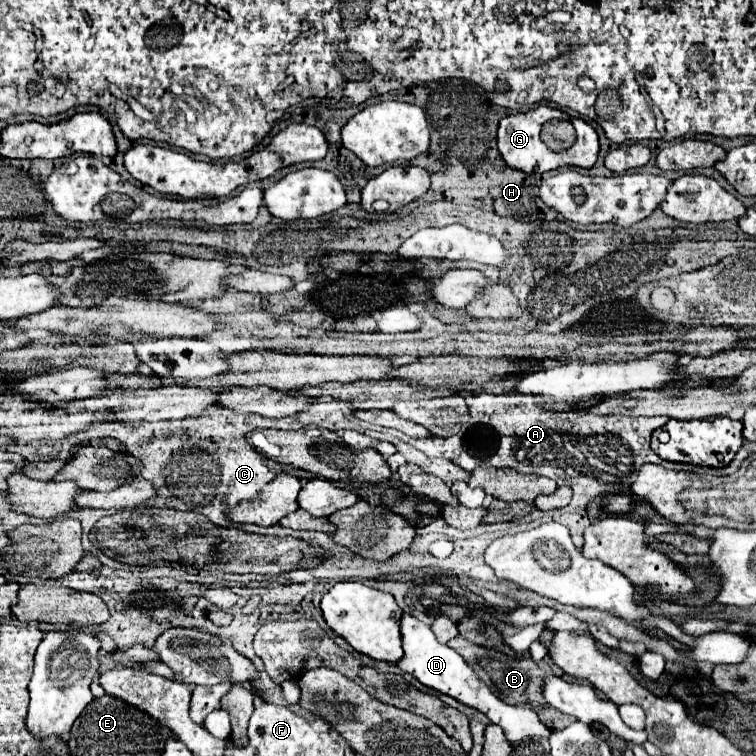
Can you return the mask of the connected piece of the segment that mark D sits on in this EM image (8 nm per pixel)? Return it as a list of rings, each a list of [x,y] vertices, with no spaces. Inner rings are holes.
[[[404,615],[402,617],[402,643],[404,643],[404,659],[400,661],[398,667],[404,673],[410,673],[422,685],[426,685],[426,687],[430,687],[430,689],[434,689],[438,693],[450,695],[450,697],[458,699],[460,703],[482,711],[490,719],[490,723],[502,727],[504,737],[510,743],[522,741],[524,737],[548,737],[550,735],[550,729],[538,719],[536,711],[532,711],[528,707],[508,705],[502,699],[498,699],[488,689],[488,685],[474,673],[474,669],[454,649],[450,649],[448,645],[438,643],[438,639],[432,633],[432,629],[426,623],[422,623],[416,617],[412,617],[412,615]]]

